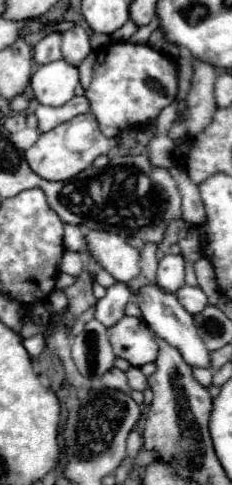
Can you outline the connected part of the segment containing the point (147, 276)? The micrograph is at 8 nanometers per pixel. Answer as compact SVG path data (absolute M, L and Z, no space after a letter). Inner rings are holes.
M151 242L141 246L143 252L143 270L137 278L133 278L129 282L131 292L135 294L135 290L139 290L139 286L147 286L147 282L155 282L155 272L157 272L157 256L155 256L157 246L151 246Z

